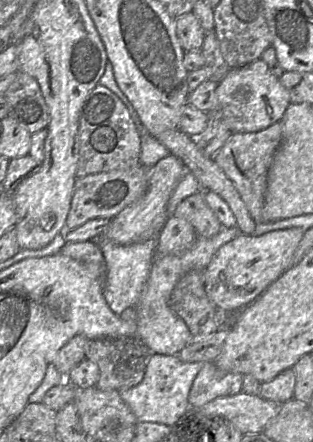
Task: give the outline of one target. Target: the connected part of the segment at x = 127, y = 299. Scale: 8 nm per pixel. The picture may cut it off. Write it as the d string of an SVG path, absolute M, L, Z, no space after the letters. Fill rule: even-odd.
M100 236L97 239L106 262L104 297L107 304L119 316L128 307L135 307L137 311L158 245L158 236L128 245L117 244L104 237L101 239Z

